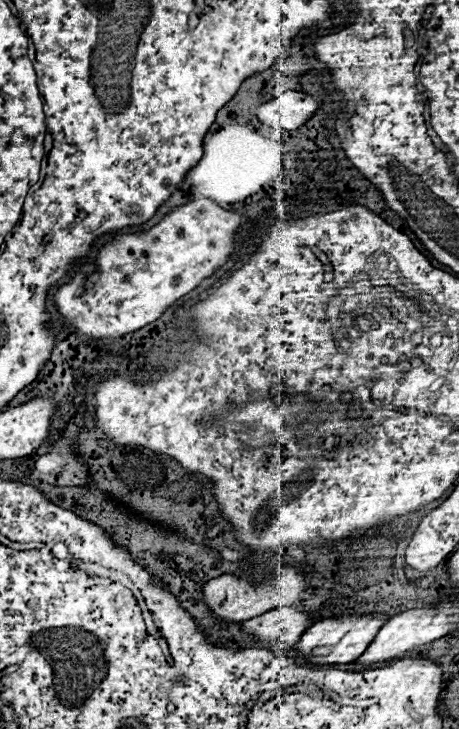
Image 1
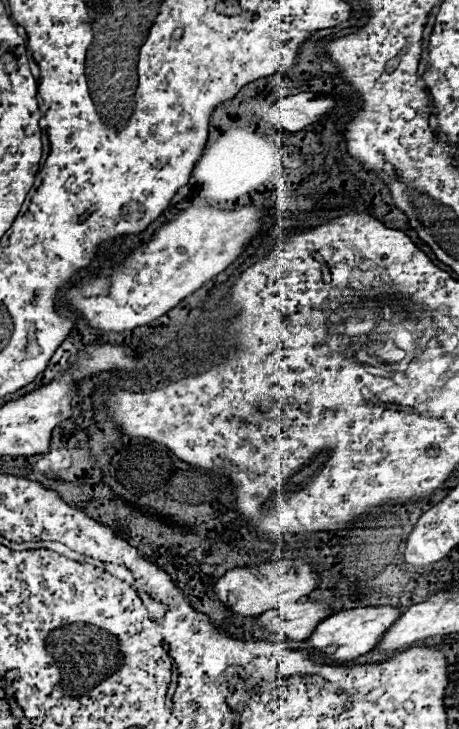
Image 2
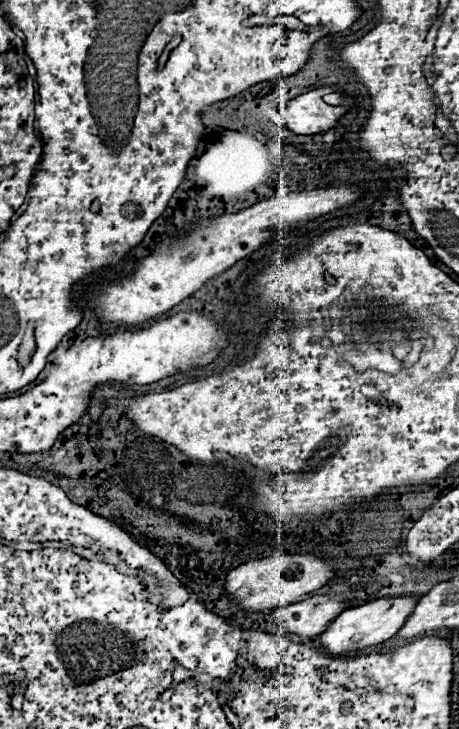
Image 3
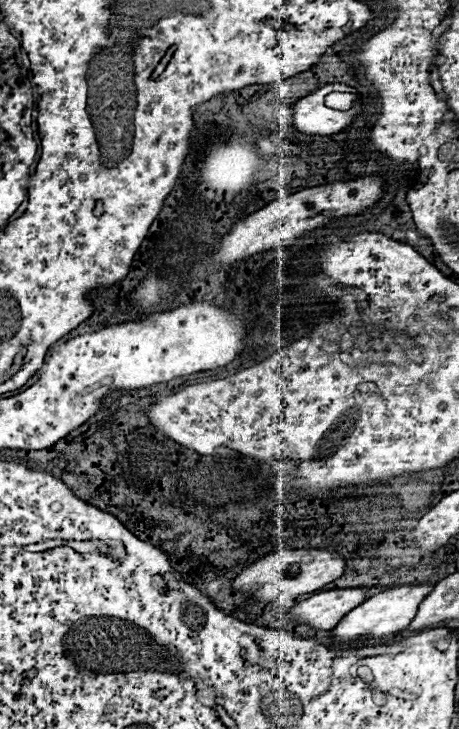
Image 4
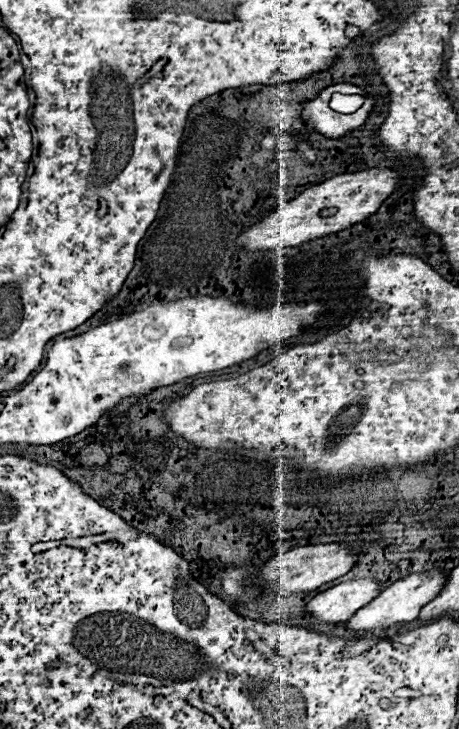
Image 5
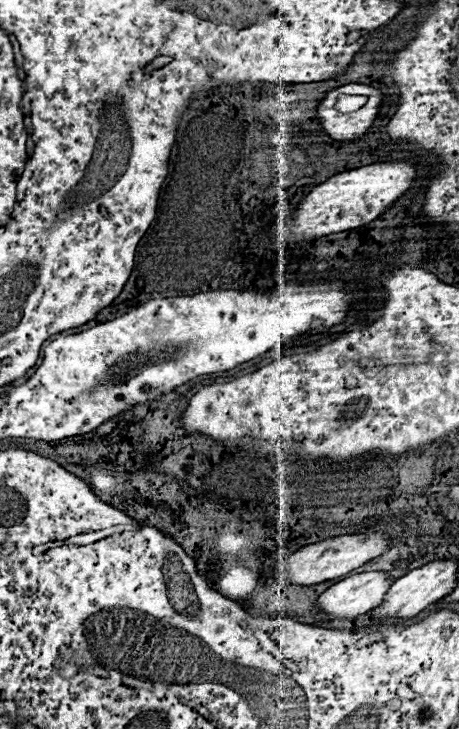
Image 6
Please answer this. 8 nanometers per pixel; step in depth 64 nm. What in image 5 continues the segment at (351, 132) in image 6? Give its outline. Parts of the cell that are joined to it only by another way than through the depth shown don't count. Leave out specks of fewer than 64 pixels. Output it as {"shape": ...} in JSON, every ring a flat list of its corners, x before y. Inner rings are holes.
{"shape":[[334,84,334,86,328,86,324,88,316,98,304,102,302,106,302,114,300,114,300,120,314,128,316,132,320,132,322,136,326,138,340,138,352,130,358,130,362,124,365,123,368,117,368,112,372,110,372,104,374,104,374,98,366,98,366,102,362,104,362,108,359,108,356,112,345,115,338,113,334,110,330,110,328,102,330,102,330,96,334,92,346,92,346,94,366,94,364,90,360,90,358,86,354,84]]}

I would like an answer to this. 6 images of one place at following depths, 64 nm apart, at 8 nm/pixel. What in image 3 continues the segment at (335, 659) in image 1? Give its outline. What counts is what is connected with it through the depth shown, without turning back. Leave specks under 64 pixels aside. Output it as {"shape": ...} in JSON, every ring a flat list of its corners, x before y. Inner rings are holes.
{"shape":[[388,596,388,598,368,602,364,606,358,606,358,608,348,608,342,614,338,614,336,620,332,620,326,626,326,630,318,636,320,648,332,656,346,656,348,652,358,652,368,646,382,644,384,640,392,638,394,632,398,632,406,616,414,610,414,604,416,604,416,598,412,596,398,596,398,598]]}

